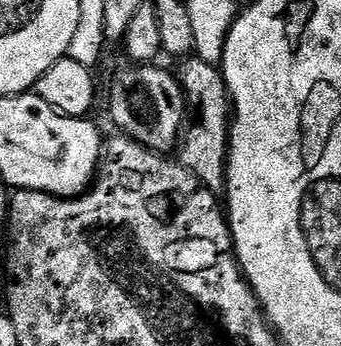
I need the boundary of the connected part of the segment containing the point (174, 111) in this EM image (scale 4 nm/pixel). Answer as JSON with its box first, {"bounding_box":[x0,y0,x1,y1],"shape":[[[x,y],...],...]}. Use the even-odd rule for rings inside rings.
{"bounding_box":[111,64,185,156],"shape":[[[131,64],[128,67],[128,70],[123,70],[116,76],[115,83],[111,86],[111,118],[119,129],[116,131],[140,142],[147,150],[164,156],[170,155],[180,145],[185,130],[185,99],[178,77],[172,71],[170,74],[167,70],[158,70],[158,65],[155,64]]]}

